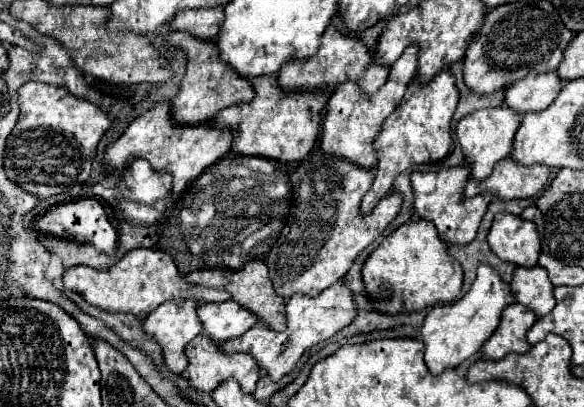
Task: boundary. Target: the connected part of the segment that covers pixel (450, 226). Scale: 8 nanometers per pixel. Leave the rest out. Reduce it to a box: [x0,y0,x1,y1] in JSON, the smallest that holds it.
[411,165,489,245]

